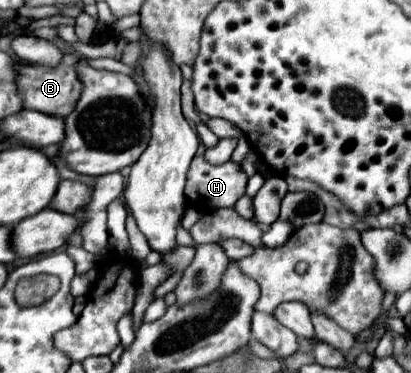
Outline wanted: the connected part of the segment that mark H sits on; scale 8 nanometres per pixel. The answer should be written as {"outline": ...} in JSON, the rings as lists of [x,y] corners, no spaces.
{"outline":[[[195,156],[187,172],[185,196],[191,206],[199,210],[233,208],[235,202],[245,194],[247,176],[235,162],[213,166],[203,156]]]}

